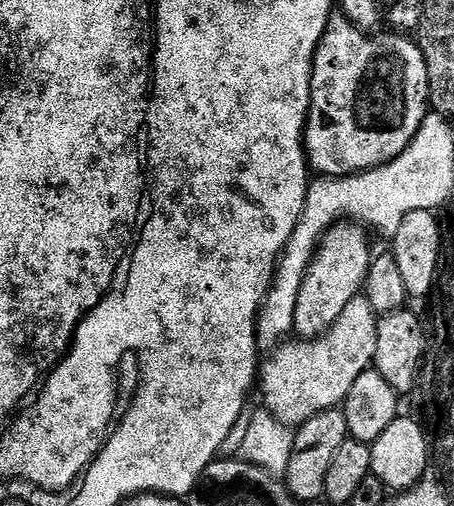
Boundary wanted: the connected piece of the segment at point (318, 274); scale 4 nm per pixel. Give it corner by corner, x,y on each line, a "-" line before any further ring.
339,223
322,237
318,249
310,261
300,287
300,299
296,299
294,333
302,339
321,337
338,322
344,307
363,292
370,270
370,241
367,230
357,223

